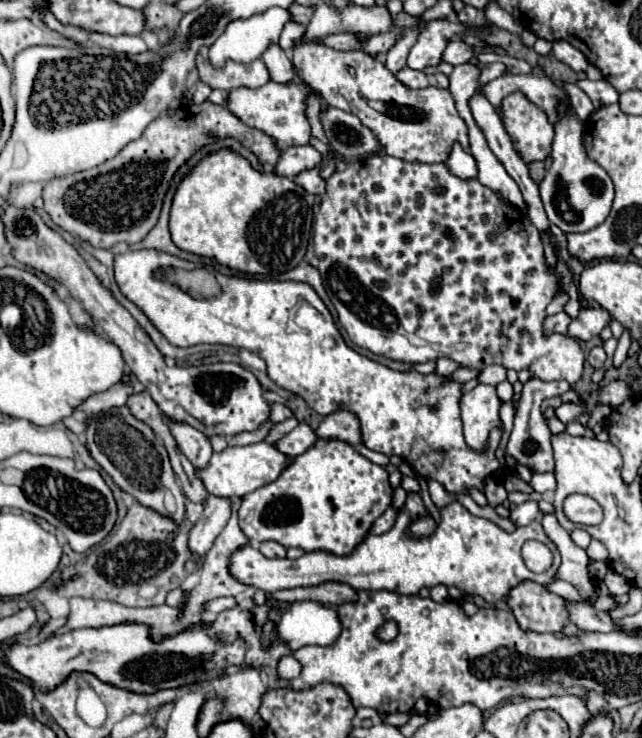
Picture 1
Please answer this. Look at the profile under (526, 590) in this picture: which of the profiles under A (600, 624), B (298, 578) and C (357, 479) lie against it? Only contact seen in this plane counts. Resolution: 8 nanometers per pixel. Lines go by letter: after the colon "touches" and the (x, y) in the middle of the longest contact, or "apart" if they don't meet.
A: touches (566, 610)
B: touches (526, 580)
C: apart

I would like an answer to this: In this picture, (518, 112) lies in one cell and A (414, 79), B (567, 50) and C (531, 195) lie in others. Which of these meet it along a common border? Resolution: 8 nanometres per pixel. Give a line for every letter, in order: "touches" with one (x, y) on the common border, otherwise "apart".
A: apart
B: apart
C: touches (513, 144)

